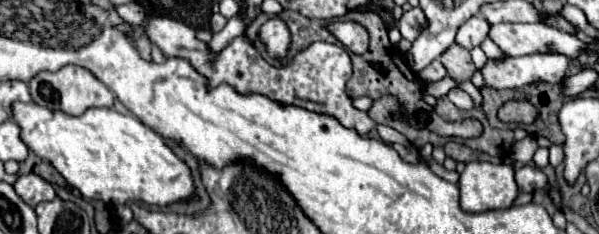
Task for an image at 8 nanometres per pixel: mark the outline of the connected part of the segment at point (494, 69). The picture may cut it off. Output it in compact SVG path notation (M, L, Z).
M530 53L524 57L488 59L480 69L484 85L494 89L520 89L532 83L560 83L568 73L568 57L560 53Z

